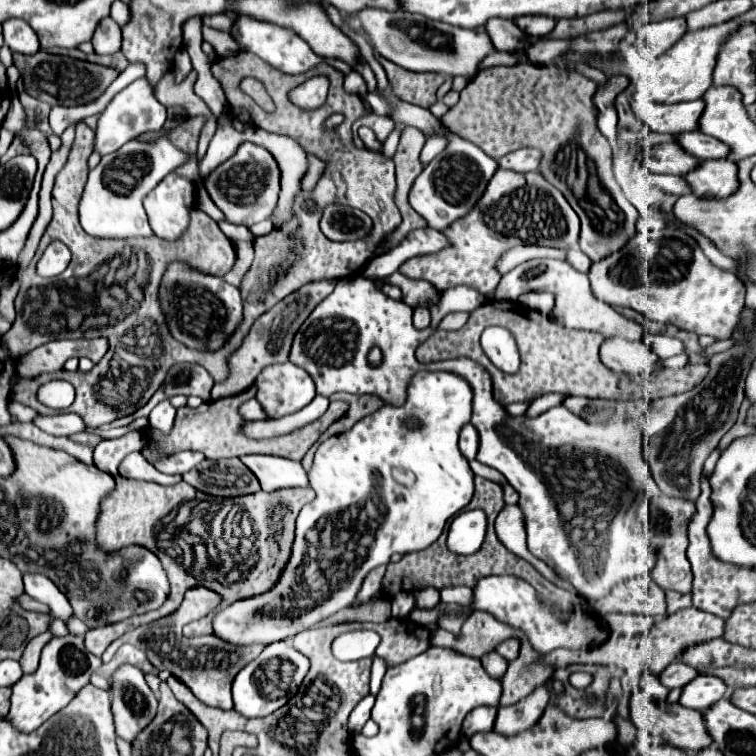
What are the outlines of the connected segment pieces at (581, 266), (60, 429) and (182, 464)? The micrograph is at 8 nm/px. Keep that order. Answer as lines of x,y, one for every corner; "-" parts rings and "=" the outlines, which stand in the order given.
571,249
569,255
567,255
567,261
569,261
577,271
581,271
581,273
587,273
587,271
591,269
591,259
589,259
583,251
579,251
579,249
=
63,413
63,415
53,415
53,417
39,415
35,419
35,425
51,435
73,435
73,433
85,431
83,419
75,413
=
183,451
183,453
175,453
167,459
157,459
153,465
157,471
167,473
167,475
175,475
175,473
187,473
189,469
193,469
201,459
205,459
201,453
195,451

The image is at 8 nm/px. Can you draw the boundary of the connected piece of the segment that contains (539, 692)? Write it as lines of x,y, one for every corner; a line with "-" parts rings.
541,685
523,701
509,707
499,707
493,731
503,737
511,737
511,735
519,735
531,729
545,713
547,703
549,703
549,693

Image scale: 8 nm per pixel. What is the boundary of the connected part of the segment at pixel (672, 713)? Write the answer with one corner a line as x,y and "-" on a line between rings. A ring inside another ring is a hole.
633,695
631,697
631,721
637,725
637,727
643,727
643,725
651,725
657,729
657,733
663,735
665,743
677,747
677,749
683,749
691,755
695,755
697,751
701,749
707,749
713,739
709,735
709,731
705,729
705,723
703,723
703,713
699,711
693,711
693,709
685,709
681,707
679,703
677,705
669,705
669,703
653,703
653,701
641,701
639,695

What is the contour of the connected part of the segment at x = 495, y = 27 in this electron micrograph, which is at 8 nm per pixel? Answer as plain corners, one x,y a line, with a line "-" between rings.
491,19
485,25
485,29
497,51
517,53
517,51
527,51
529,47
529,35
523,33
513,21

